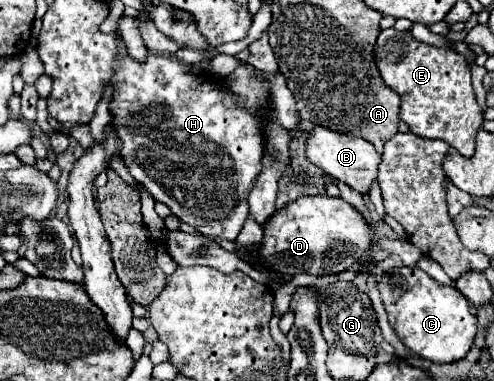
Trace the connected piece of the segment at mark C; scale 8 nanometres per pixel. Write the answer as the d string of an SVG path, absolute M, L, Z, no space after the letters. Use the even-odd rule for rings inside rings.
M401 266L393 268L389 292L381 290L381 298L389 316L389 324L411 352L435 364L461 360L469 352L477 332L477 318L471 314L467 298L463 298L457 288L437 284L421 268Z

